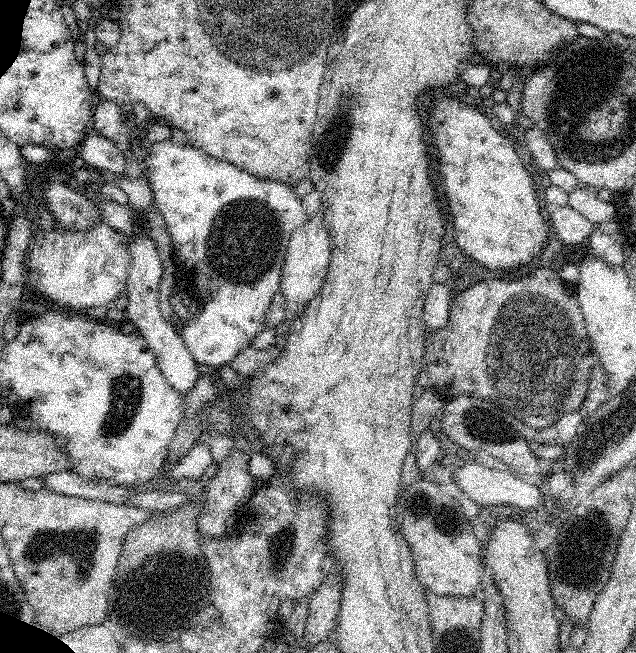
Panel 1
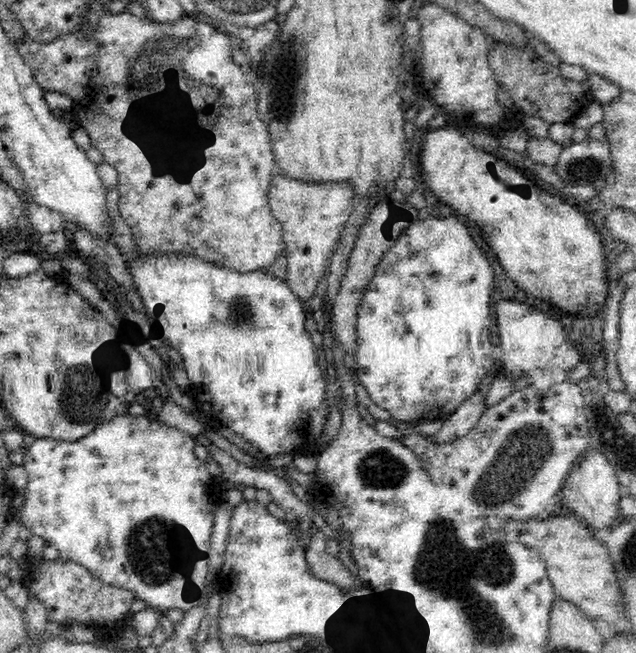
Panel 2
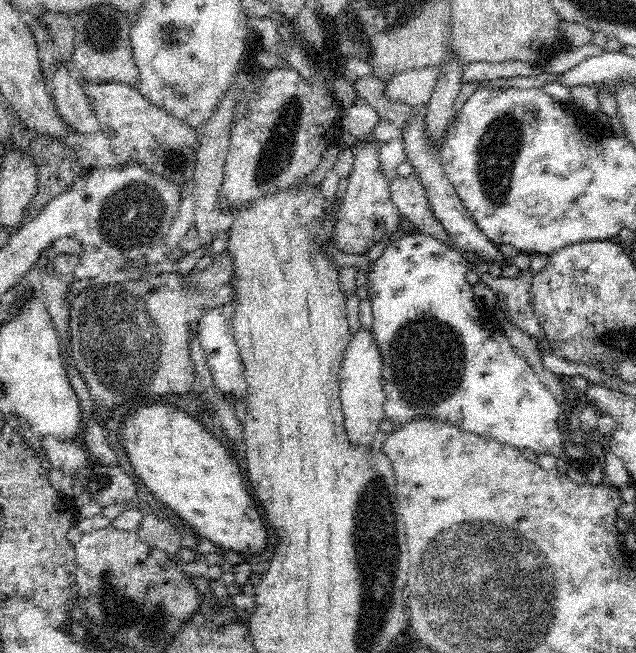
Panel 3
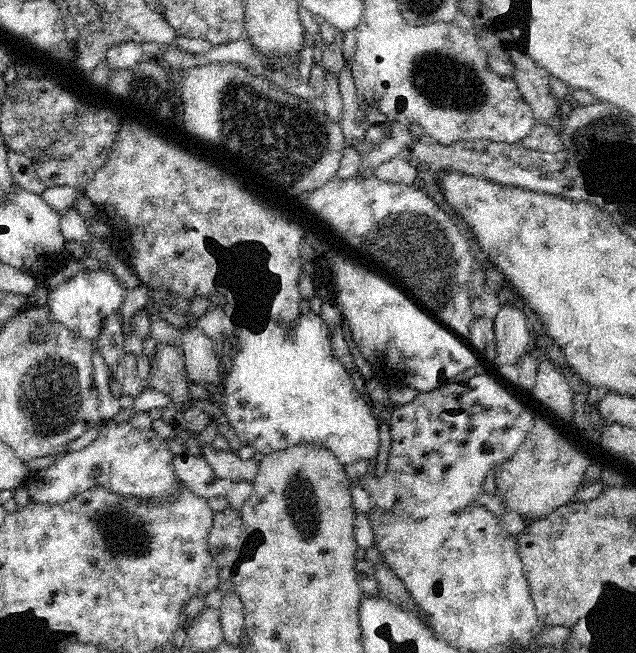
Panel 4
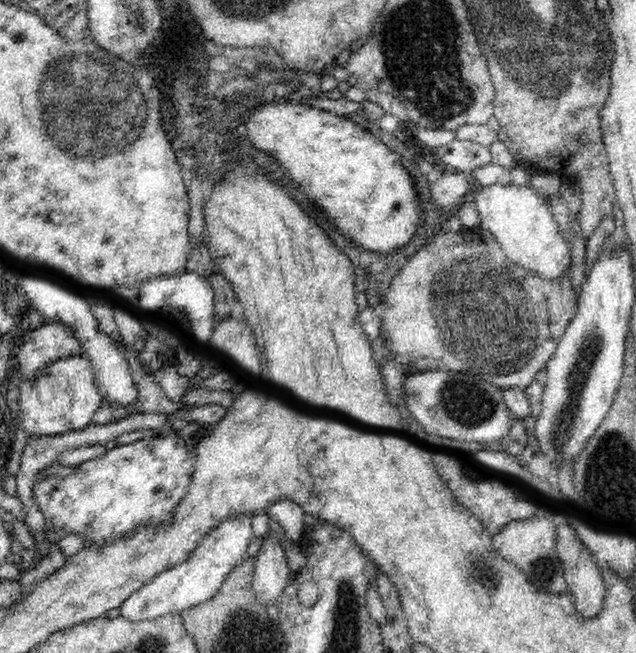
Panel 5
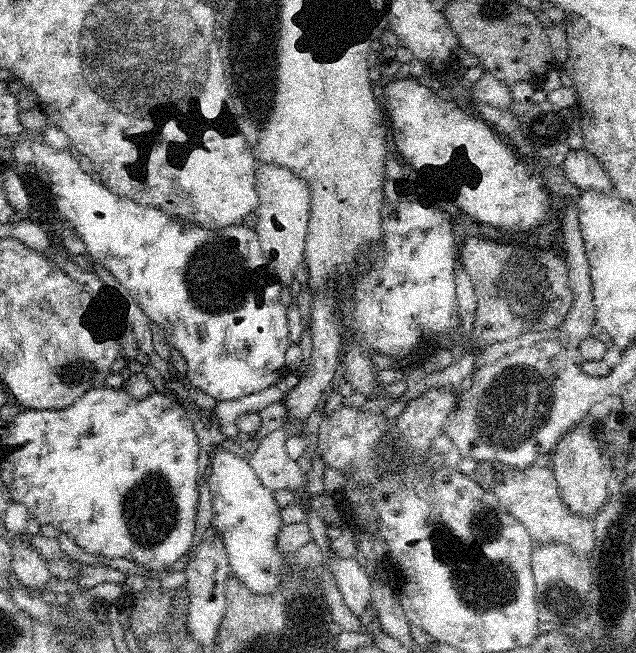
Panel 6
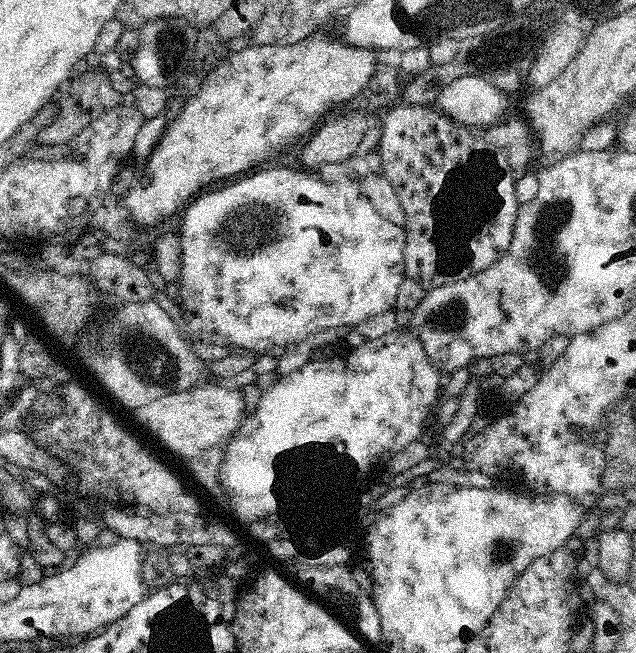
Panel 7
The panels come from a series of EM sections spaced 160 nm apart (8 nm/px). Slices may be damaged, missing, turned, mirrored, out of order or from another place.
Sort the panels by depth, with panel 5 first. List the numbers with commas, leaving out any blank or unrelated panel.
5, 1, 3, 6, 2, 7, 4

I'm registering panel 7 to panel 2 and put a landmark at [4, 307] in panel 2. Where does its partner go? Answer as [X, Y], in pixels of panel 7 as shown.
[254, 646]

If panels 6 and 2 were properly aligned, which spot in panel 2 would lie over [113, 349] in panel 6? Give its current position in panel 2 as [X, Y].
[129, 377]

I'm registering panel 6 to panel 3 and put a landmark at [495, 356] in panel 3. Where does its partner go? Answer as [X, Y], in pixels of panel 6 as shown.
[146, 284]

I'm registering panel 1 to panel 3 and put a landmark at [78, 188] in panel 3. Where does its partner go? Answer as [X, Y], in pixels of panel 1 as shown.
[523, 518]

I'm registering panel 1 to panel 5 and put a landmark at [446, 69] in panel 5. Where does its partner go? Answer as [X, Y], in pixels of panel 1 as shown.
[593, 118]

